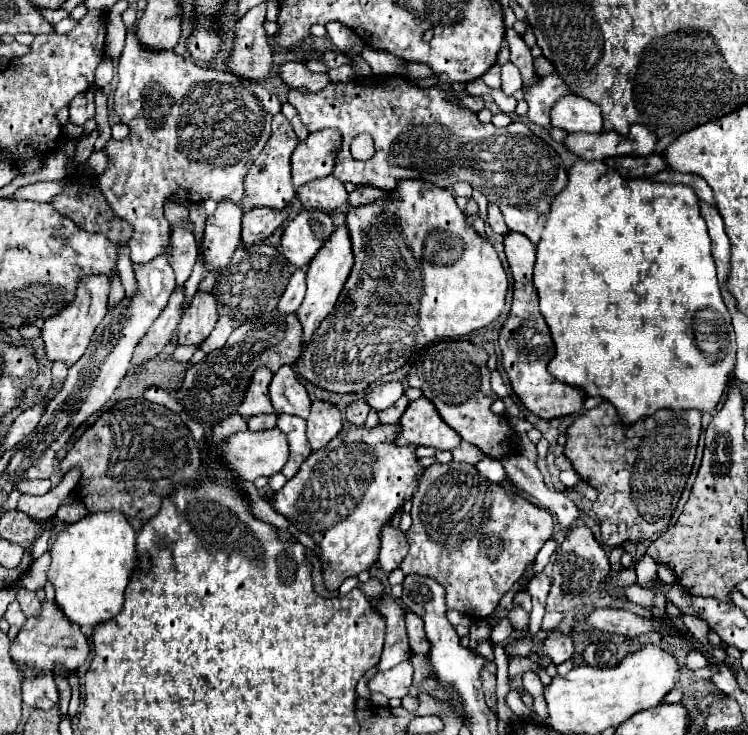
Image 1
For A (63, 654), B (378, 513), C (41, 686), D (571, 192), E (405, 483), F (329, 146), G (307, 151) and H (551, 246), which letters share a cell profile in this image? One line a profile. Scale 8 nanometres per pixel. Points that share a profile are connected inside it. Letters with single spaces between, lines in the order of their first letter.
A
B E
C
D H
F G

